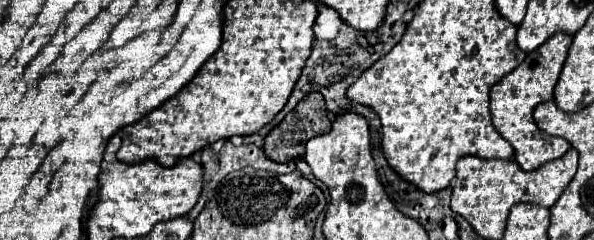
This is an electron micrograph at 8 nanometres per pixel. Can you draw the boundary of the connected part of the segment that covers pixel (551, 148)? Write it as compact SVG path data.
M559 32L545 40L537 50L529 52L525 60L505 78L501 78L491 88L491 120L493 126L499 130L499 134L513 146L515 160L523 170L537 170L537 166L543 166L551 160L561 158L571 146L565 140L549 138L545 132L541 132L533 120L533 110L537 104L553 98L553 88L559 80L559 74L563 70L567 52L571 46L571 36Z

